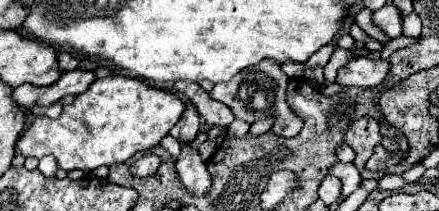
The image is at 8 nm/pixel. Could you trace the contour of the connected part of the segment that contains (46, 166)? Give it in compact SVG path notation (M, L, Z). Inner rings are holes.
M42 157L42 159L40 159L38 169L42 171L42 175L44 175L44 177L54 177L54 173L56 173L58 165L56 165L54 157Z

